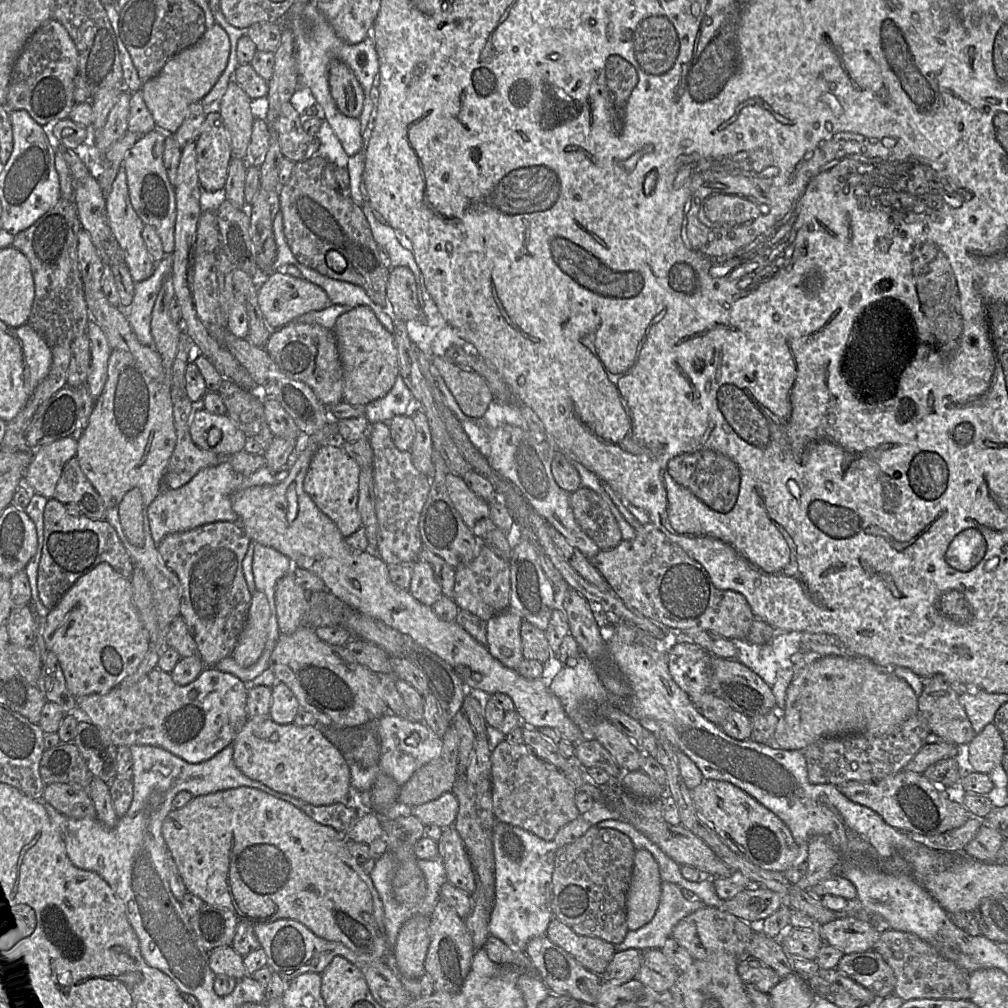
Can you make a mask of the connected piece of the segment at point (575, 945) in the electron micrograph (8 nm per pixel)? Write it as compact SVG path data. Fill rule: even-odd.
M553 918L546 930L547 937L568 952L580 965L602 976L616 953L615 945L597 937L576 934L571 928Z

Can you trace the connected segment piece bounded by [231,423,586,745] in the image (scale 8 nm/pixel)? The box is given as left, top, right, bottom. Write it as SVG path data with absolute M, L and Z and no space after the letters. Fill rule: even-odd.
M327 423L320 431L306 440L305 449L298 455L286 478L276 484L252 486L236 491L231 495L232 509L237 514L238 523L246 535L252 542L272 547L286 555L294 566L313 572L323 580L328 591L347 605L383 622L402 634L408 635L417 644L438 655L454 669L457 666L468 667L471 672L470 678L463 680L466 689L470 692L476 692L482 697L489 697L496 693L508 695L513 700L515 710L525 727L552 728L559 733L563 740L575 745L584 741L586 737L580 728L567 716L560 700L550 692L543 680L526 679L517 670L505 667L490 654L487 646L480 644L463 627L457 623L440 620L431 607L420 603L408 590L399 588L391 581L388 565L376 552L354 552L349 548L337 525L316 506L303 487L313 455L320 447L333 441L338 441L337 424Z

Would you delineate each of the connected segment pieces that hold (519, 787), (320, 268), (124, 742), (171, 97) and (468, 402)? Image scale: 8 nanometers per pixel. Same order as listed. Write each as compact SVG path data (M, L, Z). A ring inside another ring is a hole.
M502 738L491 752L491 764L493 812L497 821L552 841L560 828L581 816L576 805L577 791L563 772L538 758L524 743L511 745Z
M321 155L294 164L290 179L278 189L283 232L299 263L329 278L361 287L382 308L387 306L390 267L377 246L362 207L326 185L323 171L328 161Z
M155 667L148 674L140 679L139 682L129 686L129 687L115 687L109 692L105 694L91 694L84 697L79 697L77 699L77 707L79 709L79 715L82 716L79 720L88 720L96 727L98 727L116 746L127 746L130 747L132 745L150 745L163 748L172 754L182 758L183 760L189 763L201 763L207 761L214 757L218 752L223 750L225 747L230 745L237 734L242 729L246 720L248 719L247 714L247 696L248 696L249 687L243 681L241 681L238 677L231 673L223 672L215 667L205 667L199 676L192 681L191 683L180 686L176 684L171 676L171 673L164 672L160 670L158 667Z
M215 23L206 29L200 40L193 46L173 56L157 76L143 83L143 100L149 109L155 130L174 134L181 126L189 107L200 101L216 84L225 70L230 55L230 40L225 30Z
M435 356L432 364L468 419L481 420L493 400L486 380L472 369L458 367L441 356Z

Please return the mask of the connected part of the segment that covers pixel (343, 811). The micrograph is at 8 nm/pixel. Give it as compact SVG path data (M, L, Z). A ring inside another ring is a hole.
M306 803L301 810L314 821L330 826L341 834L346 833L358 818L358 809L343 803L325 806Z

